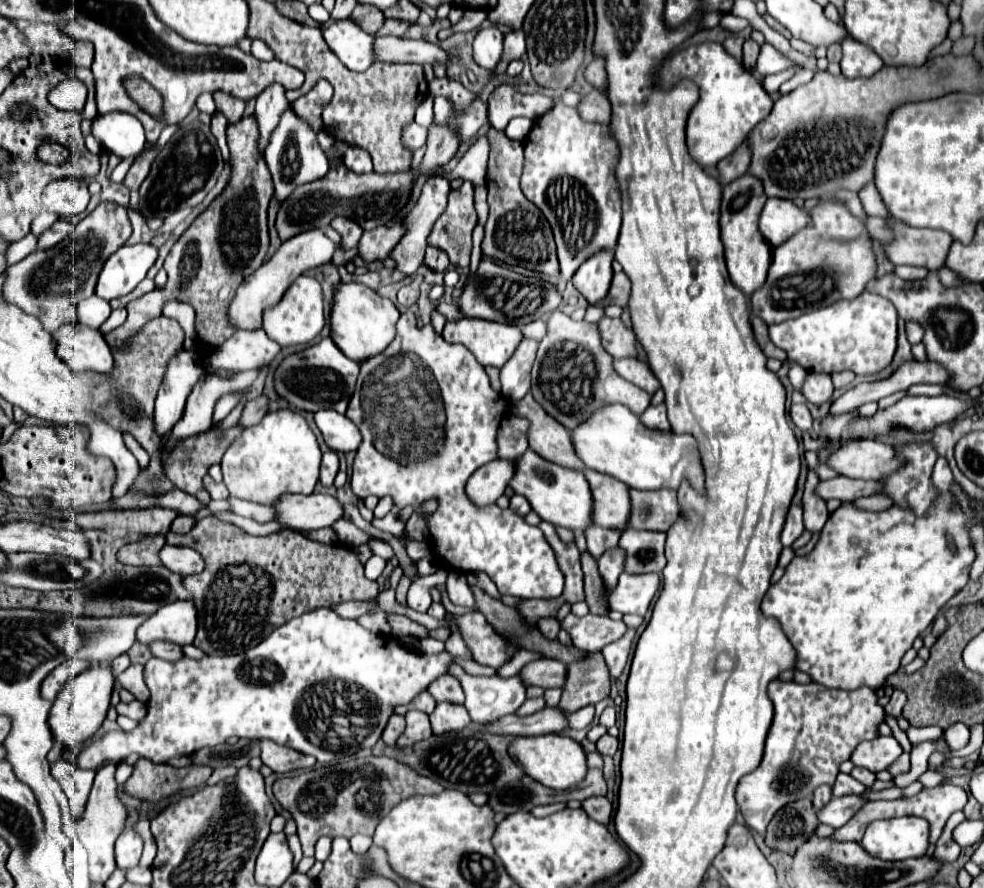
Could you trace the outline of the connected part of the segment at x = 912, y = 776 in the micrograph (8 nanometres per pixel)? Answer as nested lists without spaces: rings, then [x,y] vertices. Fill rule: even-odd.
[[[939,739],[939,741],[925,741],[917,747],[911,749],[911,771],[905,776],[905,780],[901,780],[901,775],[894,777],[893,782],[898,787],[906,787],[915,783],[925,771],[927,771],[927,759],[933,751],[949,751],[945,739]]]

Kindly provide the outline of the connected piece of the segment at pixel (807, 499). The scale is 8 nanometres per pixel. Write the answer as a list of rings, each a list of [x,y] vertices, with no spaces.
[[[809,469],[807,481],[805,481],[805,493],[803,493],[803,511],[805,511],[805,529],[809,533],[819,533],[829,517],[829,511],[825,507],[825,501],[815,493],[815,487],[819,483],[819,475]]]

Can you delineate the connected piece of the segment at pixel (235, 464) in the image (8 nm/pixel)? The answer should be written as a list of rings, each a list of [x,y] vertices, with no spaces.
[[[291,409],[267,413],[259,425],[245,429],[221,459],[223,483],[231,497],[275,505],[285,493],[311,495],[319,481],[321,449],[305,419]]]

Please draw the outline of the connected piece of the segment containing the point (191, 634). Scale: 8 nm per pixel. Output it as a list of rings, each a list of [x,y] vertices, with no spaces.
[[[175,601],[153,613],[145,625],[137,629],[137,641],[149,645],[153,641],[171,641],[191,645],[197,633],[197,611],[193,601]]]

